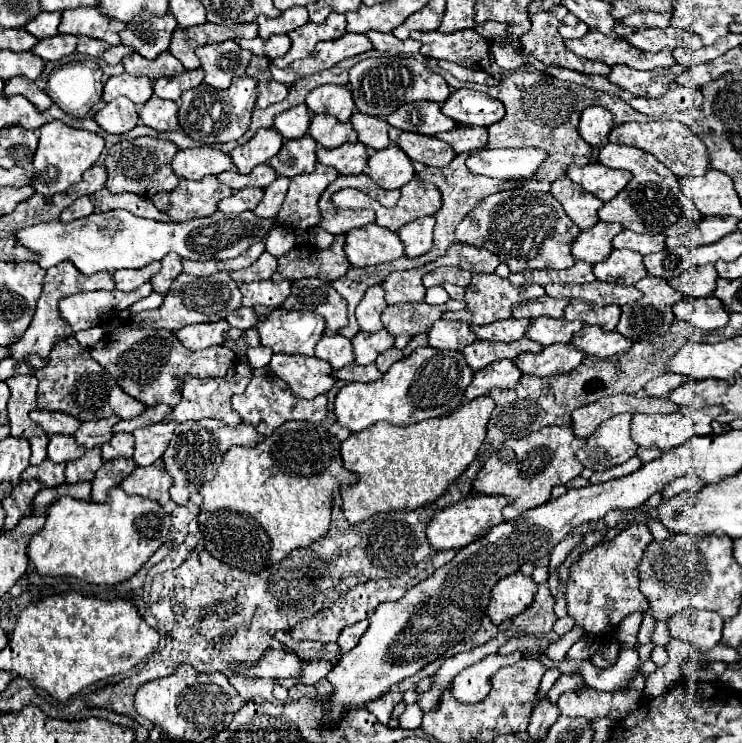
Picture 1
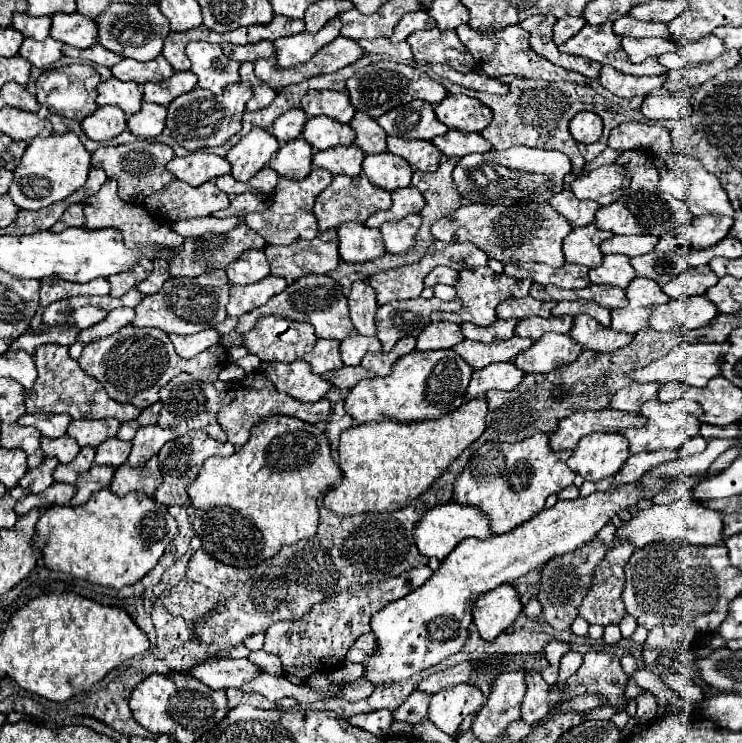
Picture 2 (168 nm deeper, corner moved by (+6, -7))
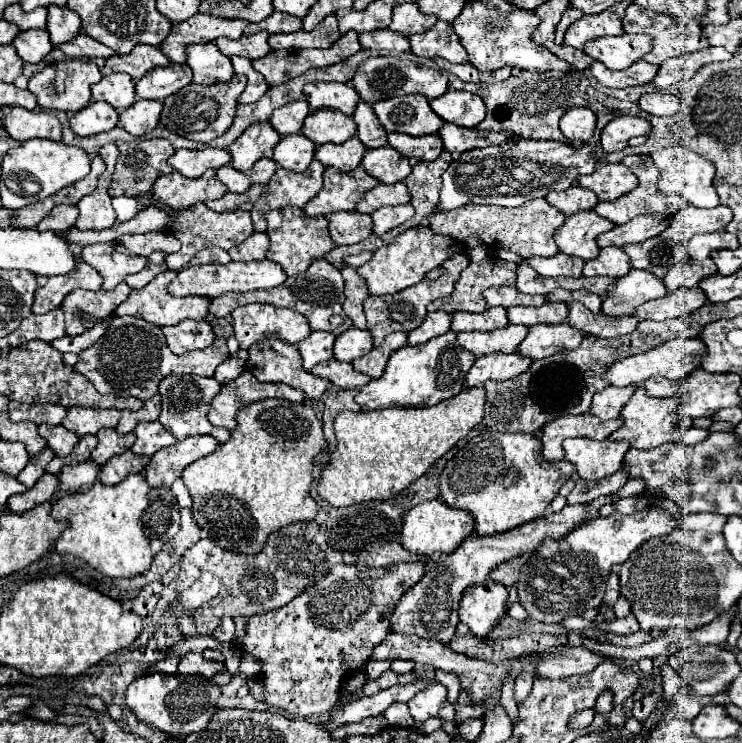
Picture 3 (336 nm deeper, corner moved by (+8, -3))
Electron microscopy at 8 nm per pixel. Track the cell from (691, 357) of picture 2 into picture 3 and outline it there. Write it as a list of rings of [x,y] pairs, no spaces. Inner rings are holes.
[[[674,338],[668,340],[648,352],[642,352],[638,356],[628,356],[624,360],[618,360],[614,364],[610,364],[604,372],[604,380],[610,382],[610,386],[630,386],[630,384],[642,384],[646,378],[652,376],[664,376],[668,380],[682,380],[686,374],[690,374],[692,370],[700,368],[702,364],[702,356],[704,356],[704,346],[698,338]]]

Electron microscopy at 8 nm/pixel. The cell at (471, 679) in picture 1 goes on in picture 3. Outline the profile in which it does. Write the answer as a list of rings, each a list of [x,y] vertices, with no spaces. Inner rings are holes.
[[[430,682],[430,686],[420,690],[420,694],[416,694],[408,702],[410,716],[416,722],[424,722],[428,718],[434,718],[434,716],[438,716],[438,710],[444,700],[446,700],[446,688],[440,682]]]

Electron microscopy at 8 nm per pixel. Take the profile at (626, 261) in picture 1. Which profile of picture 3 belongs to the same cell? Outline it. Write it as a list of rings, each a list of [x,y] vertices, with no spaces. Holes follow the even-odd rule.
[[[602,248],[600,254],[586,262],[584,276],[612,276],[620,278],[630,272],[630,260],[622,248]]]

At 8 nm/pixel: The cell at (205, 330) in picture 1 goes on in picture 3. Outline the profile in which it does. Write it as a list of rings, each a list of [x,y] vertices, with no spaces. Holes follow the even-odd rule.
[[[184,320],[176,326],[162,328],[166,344],[174,354],[186,354],[198,348],[206,348],[214,342],[212,326],[206,320]]]

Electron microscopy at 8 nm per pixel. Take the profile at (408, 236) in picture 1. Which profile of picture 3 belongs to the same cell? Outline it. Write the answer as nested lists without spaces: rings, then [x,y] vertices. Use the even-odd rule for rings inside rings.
[[[410,204],[386,206],[386,208],[380,208],[380,210],[374,210],[370,216],[374,220],[374,234],[382,236],[384,232],[388,232],[388,230],[404,224],[408,218],[412,218],[414,208]]]

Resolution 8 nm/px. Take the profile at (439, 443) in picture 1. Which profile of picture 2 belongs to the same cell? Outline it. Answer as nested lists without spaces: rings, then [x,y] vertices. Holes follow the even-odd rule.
[[[470,400],[438,420],[414,424],[384,420],[344,430],[338,446],[342,482],[324,496],[324,506],[338,516],[394,512],[410,506],[414,498],[422,496],[448,466],[482,436],[486,412],[486,400]]]

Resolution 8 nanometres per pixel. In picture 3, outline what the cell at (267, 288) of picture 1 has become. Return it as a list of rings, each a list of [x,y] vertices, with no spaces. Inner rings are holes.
[[[262,260],[262,262],[228,262],[228,264],[202,264],[190,266],[178,272],[174,282],[168,284],[168,294],[172,296],[206,296],[218,297],[226,292],[248,292],[280,286],[286,280],[286,274],[278,262]]]

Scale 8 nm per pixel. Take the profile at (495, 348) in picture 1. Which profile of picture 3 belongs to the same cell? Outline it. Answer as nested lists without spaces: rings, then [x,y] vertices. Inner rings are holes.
[[[508,324],[506,328],[492,330],[492,332],[460,332],[458,344],[472,352],[474,356],[486,356],[492,352],[504,352],[512,354],[520,342],[526,338],[528,328]]]

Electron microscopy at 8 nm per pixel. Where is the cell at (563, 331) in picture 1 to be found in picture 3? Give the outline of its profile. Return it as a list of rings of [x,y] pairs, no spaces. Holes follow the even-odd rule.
[[[544,302],[542,306],[530,308],[508,308],[508,322],[522,324],[522,326],[536,326],[536,324],[562,324],[568,318],[568,306],[564,302]]]

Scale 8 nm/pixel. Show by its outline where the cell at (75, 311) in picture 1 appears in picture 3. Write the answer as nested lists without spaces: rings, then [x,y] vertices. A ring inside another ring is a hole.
[[[120,282],[114,290],[74,290],[68,294],[62,302],[62,310],[66,314],[66,334],[68,336],[80,336],[84,330],[90,330],[98,322],[102,322],[106,316],[110,316],[118,304],[122,304],[130,294],[130,288],[126,282]],[[82,314],[90,316],[88,320],[82,318]]]

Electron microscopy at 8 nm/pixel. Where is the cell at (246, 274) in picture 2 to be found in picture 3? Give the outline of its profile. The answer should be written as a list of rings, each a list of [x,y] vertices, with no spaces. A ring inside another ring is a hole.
[[[254,232],[248,240],[244,240],[240,246],[228,250],[232,260],[240,262],[252,262],[252,260],[264,260],[268,252],[268,234],[266,232]]]

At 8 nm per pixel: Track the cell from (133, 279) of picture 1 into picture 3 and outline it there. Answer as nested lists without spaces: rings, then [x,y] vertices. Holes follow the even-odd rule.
[[[120,242],[90,244],[82,250],[82,258],[98,270],[104,290],[116,288],[128,274],[138,274],[146,266],[144,256],[128,252]]]

